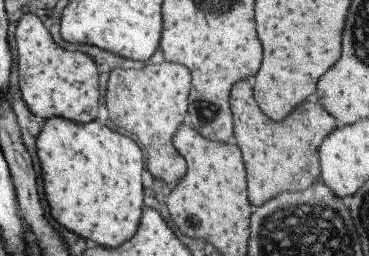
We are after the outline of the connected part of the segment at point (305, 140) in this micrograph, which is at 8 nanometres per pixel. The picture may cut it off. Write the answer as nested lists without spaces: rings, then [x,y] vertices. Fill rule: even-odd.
[[[236,82],[230,92],[230,110],[234,122],[234,138],[242,152],[246,180],[248,180],[248,200],[256,206],[268,202],[280,192],[296,192],[312,186],[318,180],[318,144],[324,136],[334,130],[334,118],[324,112],[318,104],[304,102],[294,108],[286,120],[274,124],[266,120],[252,100],[250,86],[246,82]]]

